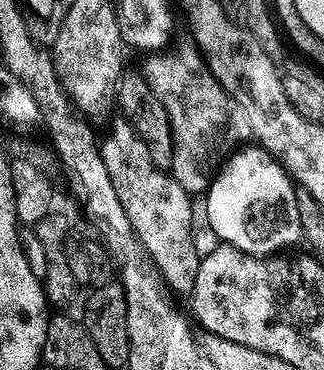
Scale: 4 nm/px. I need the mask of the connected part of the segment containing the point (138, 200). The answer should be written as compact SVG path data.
M124 117L114 120L109 135L100 139L99 149L103 164L107 164L107 176L115 184L119 204L123 204L123 212L127 212L127 220L148 261L170 291L192 295L202 256L196 250L191 195L173 179L172 173L160 170L151 160L147 144L137 135L132 122Z

